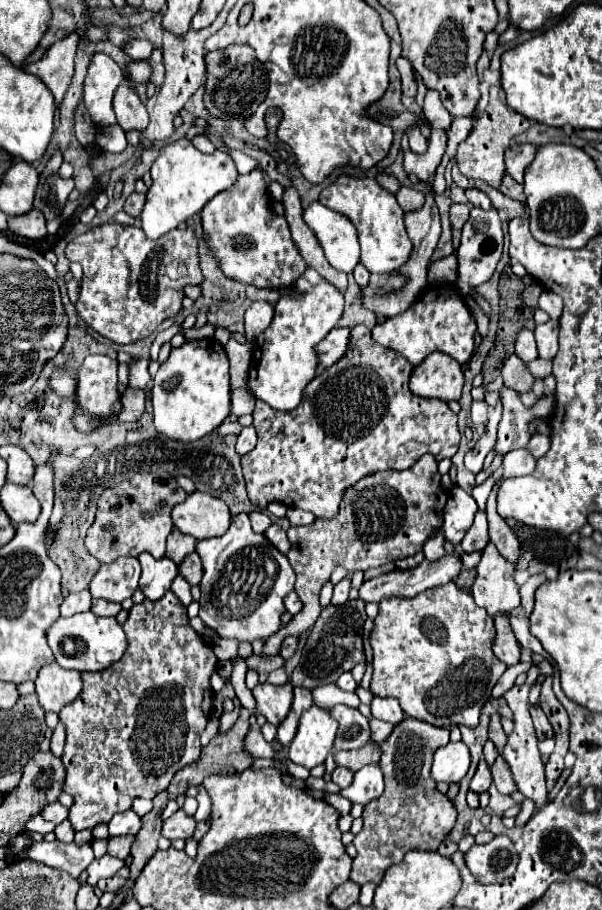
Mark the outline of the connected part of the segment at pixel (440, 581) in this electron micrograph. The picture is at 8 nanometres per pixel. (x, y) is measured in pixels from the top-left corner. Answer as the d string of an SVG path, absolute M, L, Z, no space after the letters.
M445 553L443 559L437 559L437 561L429 561L429 559L423 559L417 567L413 569L407 569L407 571L391 571L391 573L385 573L385 575L379 575L375 579L369 579L361 585L359 589L359 599L363 599L365 603L373 601L373 603L379 603L383 599L391 599L391 597L405 597L405 599L411 599L415 597L417 593L425 591L425 589L431 589L431 587L439 587L439 585L445 585L449 581L453 581L463 569L463 563L461 563L461 557L457 553Z

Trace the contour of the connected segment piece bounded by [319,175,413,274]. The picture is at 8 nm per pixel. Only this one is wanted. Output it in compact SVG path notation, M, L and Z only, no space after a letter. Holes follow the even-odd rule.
M339 175L335 183L325 187L319 193L319 203L329 207L331 211L337 211L351 219L351 223L357 227L359 245L361 245L361 265L369 273L383 274L397 272L409 259L413 243L407 237L405 223L403 223L403 209L399 207L393 193L385 191L375 179L361 179L361 177L349 177ZM345 183L345 185L337 185Z

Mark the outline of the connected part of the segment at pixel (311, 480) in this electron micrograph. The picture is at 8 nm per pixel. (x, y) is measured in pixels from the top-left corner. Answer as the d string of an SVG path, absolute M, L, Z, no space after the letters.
M355 325L351 329L351 343L349 343L349 349L347 349L345 357L341 361L337 361L335 365L323 369L307 385L307 391L303 393L303 401L299 403L299 407L295 407L295 411L275 411L275 409L267 407L267 403L257 401L257 407L253 411L253 427L257 429L259 443L257 443L257 447L251 453L247 453L247 455L241 457L241 467L243 467L243 475L245 475L245 483L247 483L247 493L249 493L251 503L257 505L257 507L261 507L261 509L265 509L269 503L279 501L279 503L285 503L287 507L299 507L299 509L311 511L319 519L331 519L339 511L339 501L341 501L343 493L351 485L355 485L359 479L367 477L367 475L373 475L377 471L387 471L387 469L403 471L403 469L409 469L425 453L431 453L437 461L447 459L447 457L453 457L457 453L459 439L461 439L459 429L457 429L457 415L441 399L429 401L429 399L419 399L417 395L411 395L411 391L409 391L409 375L411 375L411 371L413 371L413 367L411 367L411 363L407 363L407 359L403 355L399 355L397 351L391 351L389 347L383 347L383 345L375 343L373 337L371 337L371 331L367 327Z

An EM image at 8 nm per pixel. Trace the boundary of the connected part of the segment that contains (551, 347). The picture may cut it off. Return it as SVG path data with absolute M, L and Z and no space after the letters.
M547 321L543 325L536 325L534 335L540 358L551 360L557 355L557 331L559 331L557 321Z

